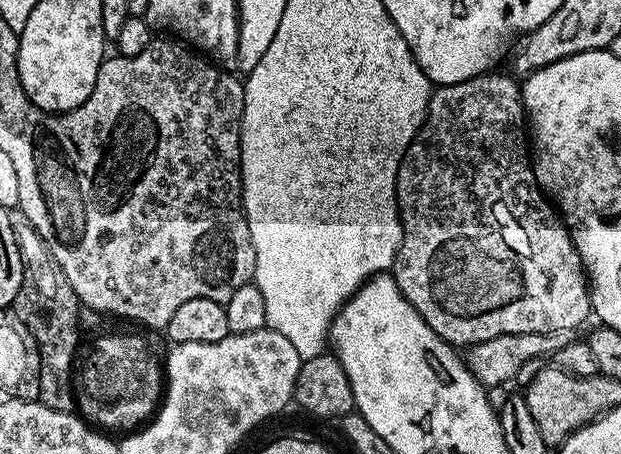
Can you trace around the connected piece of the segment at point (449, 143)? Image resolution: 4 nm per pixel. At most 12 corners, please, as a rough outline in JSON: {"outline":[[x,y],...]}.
{"outline":[[521,83],[436,86],[390,276],[442,341],[576,330]]}

